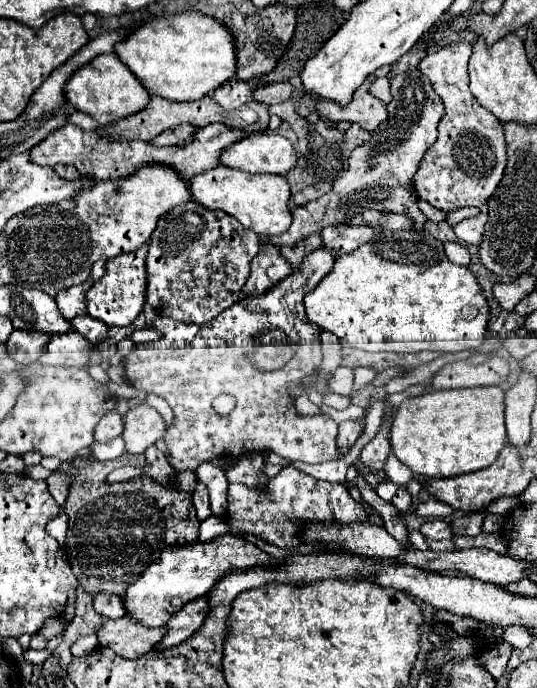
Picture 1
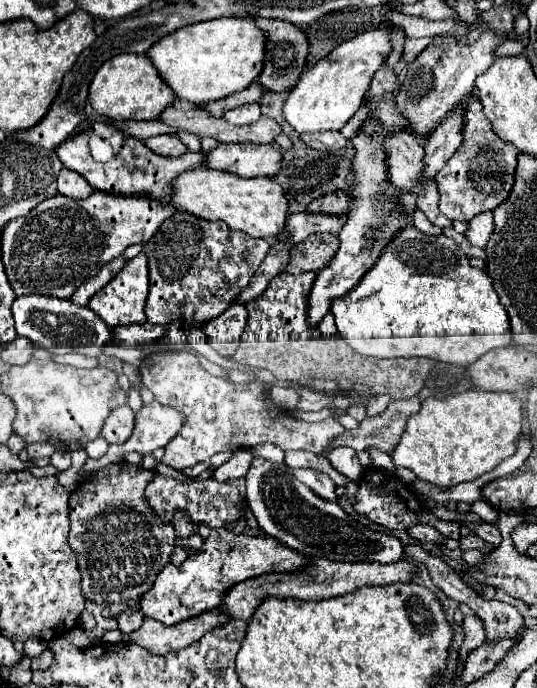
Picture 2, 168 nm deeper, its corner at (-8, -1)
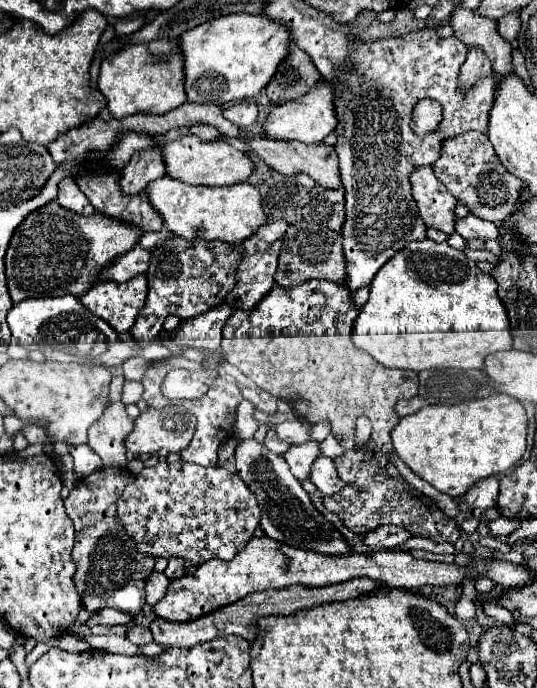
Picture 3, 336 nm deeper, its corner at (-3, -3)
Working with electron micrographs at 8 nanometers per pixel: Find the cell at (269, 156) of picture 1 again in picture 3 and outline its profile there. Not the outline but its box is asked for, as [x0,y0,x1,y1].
[165,136,255,184]

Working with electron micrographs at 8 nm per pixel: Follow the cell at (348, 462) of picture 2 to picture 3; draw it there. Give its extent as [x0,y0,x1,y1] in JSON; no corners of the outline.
[311,458,345,496]

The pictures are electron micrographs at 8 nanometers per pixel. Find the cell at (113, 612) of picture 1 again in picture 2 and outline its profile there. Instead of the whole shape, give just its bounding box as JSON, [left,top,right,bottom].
[118,610,144,634]

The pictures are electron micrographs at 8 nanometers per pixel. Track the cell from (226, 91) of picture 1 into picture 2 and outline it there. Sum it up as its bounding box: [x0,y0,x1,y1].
[224,104,260,126]

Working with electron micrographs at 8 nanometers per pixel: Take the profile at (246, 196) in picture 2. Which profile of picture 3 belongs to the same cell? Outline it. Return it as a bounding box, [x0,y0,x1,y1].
[147,174,267,244]

